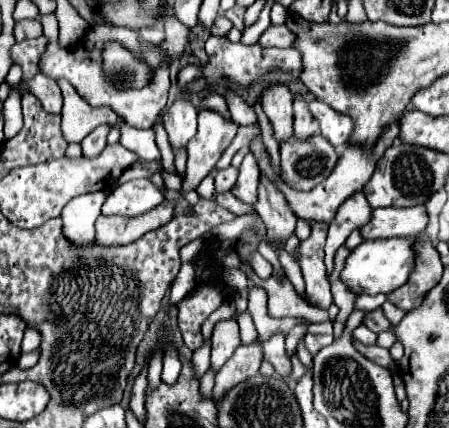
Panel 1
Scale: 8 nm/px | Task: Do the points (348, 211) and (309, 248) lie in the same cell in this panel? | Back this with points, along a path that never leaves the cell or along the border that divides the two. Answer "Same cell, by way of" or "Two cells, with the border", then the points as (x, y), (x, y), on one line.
Two cells, with the border (329, 224), (325, 244), (325, 264), (328, 268), (328, 271), (330, 272)

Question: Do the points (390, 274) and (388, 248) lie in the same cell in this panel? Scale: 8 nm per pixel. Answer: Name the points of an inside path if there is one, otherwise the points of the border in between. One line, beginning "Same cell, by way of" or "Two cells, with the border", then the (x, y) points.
Same cell, by way of (390, 261)

